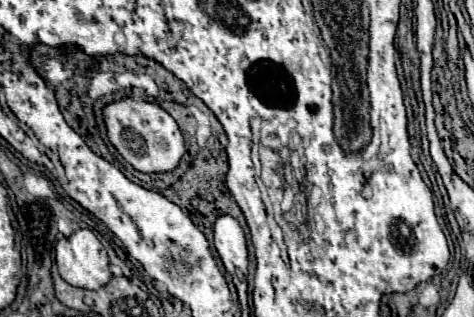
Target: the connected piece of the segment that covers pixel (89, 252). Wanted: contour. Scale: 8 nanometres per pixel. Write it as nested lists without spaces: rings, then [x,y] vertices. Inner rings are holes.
[[[80,228],[56,244],[56,264],[60,276],[78,288],[98,290],[112,278],[106,248],[88,228]]]

